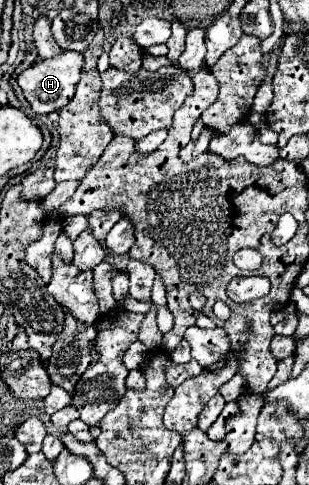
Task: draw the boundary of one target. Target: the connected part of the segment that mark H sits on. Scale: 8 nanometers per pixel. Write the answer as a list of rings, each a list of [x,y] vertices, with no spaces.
[[[63,51],[59,53],[59,57],[49,57],[43,59],[31,67],[27,67],[25,71],[21,71],[17,75],[17,83],[25,95],[25,99],[29,101],[33,113],[37,115],[47,115],[53,111],[59,111],[61,107],[65,107],[73,93],[75,93],[75,83],[79,81],[79,73],[81,73],[81,65],[83,65],[83,55],[77,51]]]

